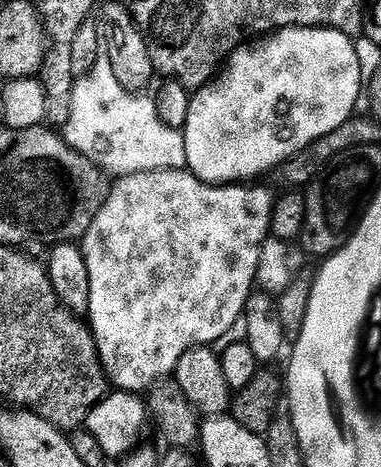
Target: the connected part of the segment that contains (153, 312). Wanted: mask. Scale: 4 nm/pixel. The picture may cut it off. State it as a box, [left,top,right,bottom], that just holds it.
[79,169,275,395]

